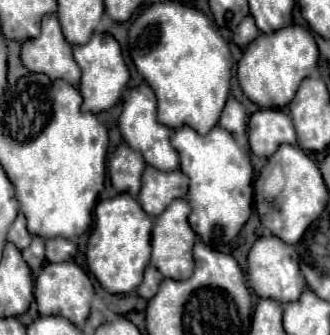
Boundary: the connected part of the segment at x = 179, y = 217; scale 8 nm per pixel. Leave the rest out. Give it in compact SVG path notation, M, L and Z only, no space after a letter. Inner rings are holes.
M178 198L156 218L156 224L154 224L156 226L156 240L154 240L154 230L152 230L152 260L150 260L150 264L156 266L164 278L186 280L186 278L190 278L190 274L194 270L192 246L196 242L196 234L188 224L188 214L190 214L188 202Z

